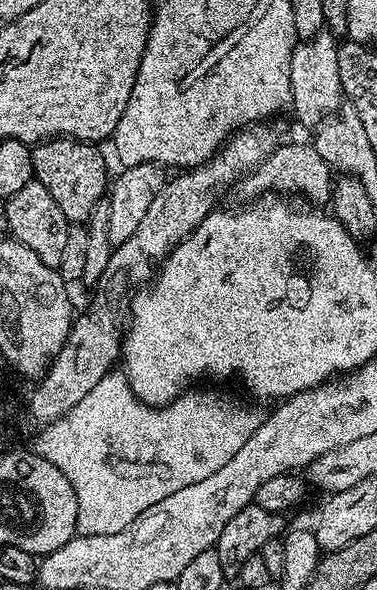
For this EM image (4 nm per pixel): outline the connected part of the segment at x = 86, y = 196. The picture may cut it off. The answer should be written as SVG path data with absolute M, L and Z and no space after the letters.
M51 137L41 143L35 144L31 148L32 167L34 168L34 180L44 183L44 187L52 199L56 199L56 204L60 206L60 211L72 223L86 223L94 213L94 209L104 201L108 193L108 177L106 181L106 157L101 153L97 144L89 141L77 141L74 137Z

